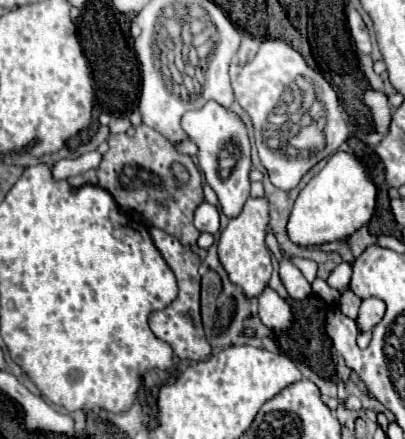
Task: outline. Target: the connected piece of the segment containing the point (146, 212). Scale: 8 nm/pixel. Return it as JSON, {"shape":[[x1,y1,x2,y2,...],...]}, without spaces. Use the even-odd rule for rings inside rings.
{"shape":[[144,124,136,128,134,136,110,134,108,146,110,146,108,152,102,156,102,162,96,168,100,188,110,192,120,208,140,212,150,226,166,230,184,246,196,244,200,232,194,228,192,216,196,206,202,202,202,180,190,156,178,154,164,136,160,136,156,130],[176,162,182,164,188,172,186,184,180,182,172,172,172,164]]}

